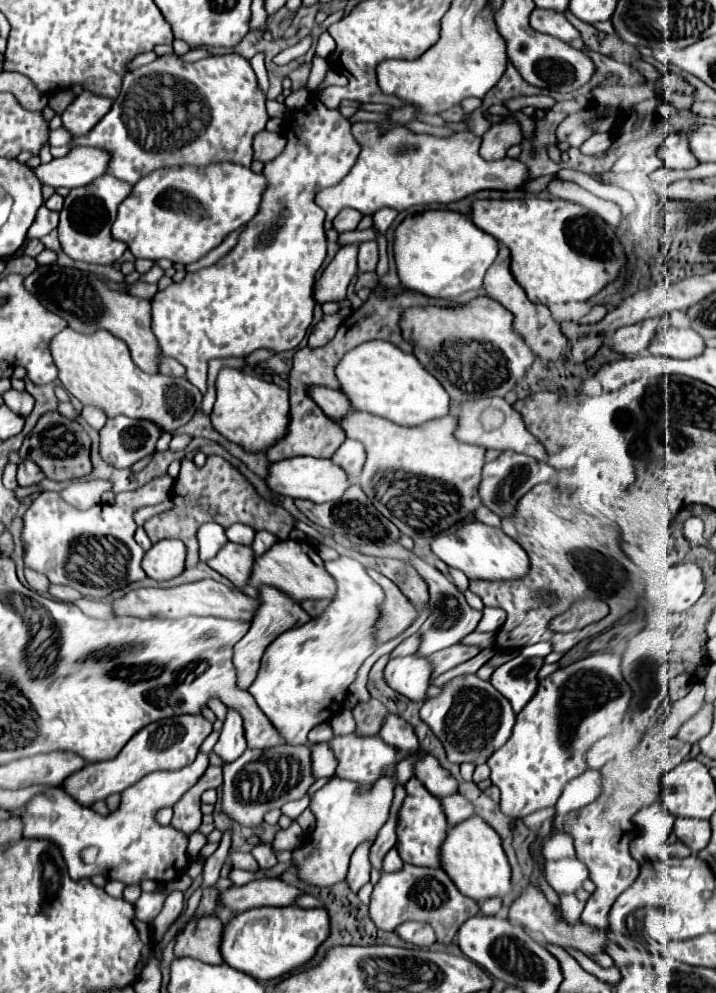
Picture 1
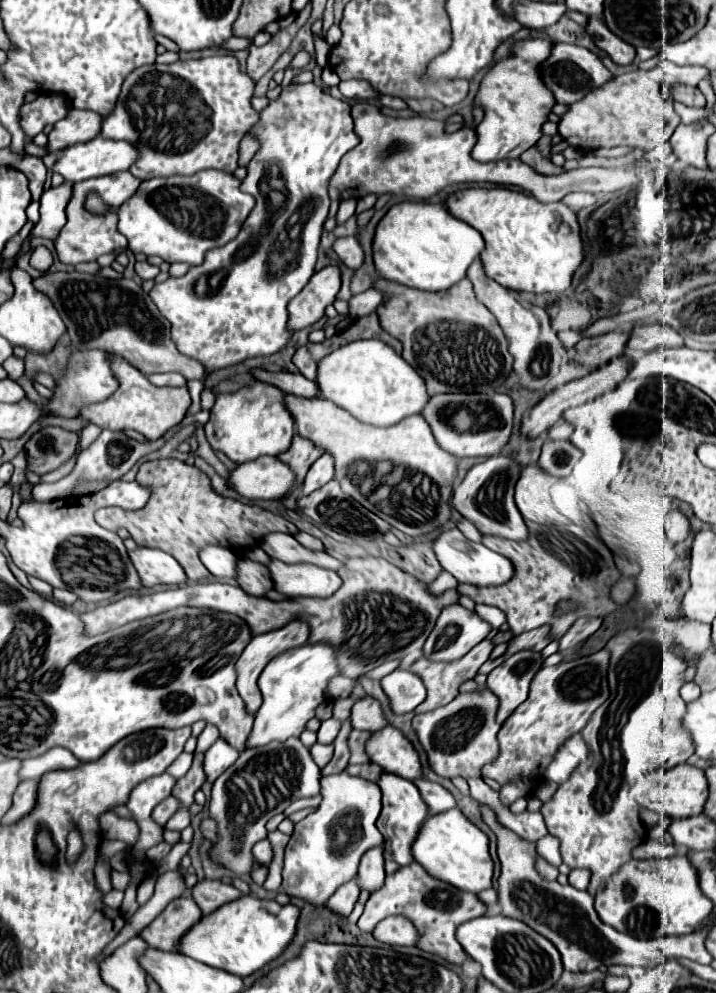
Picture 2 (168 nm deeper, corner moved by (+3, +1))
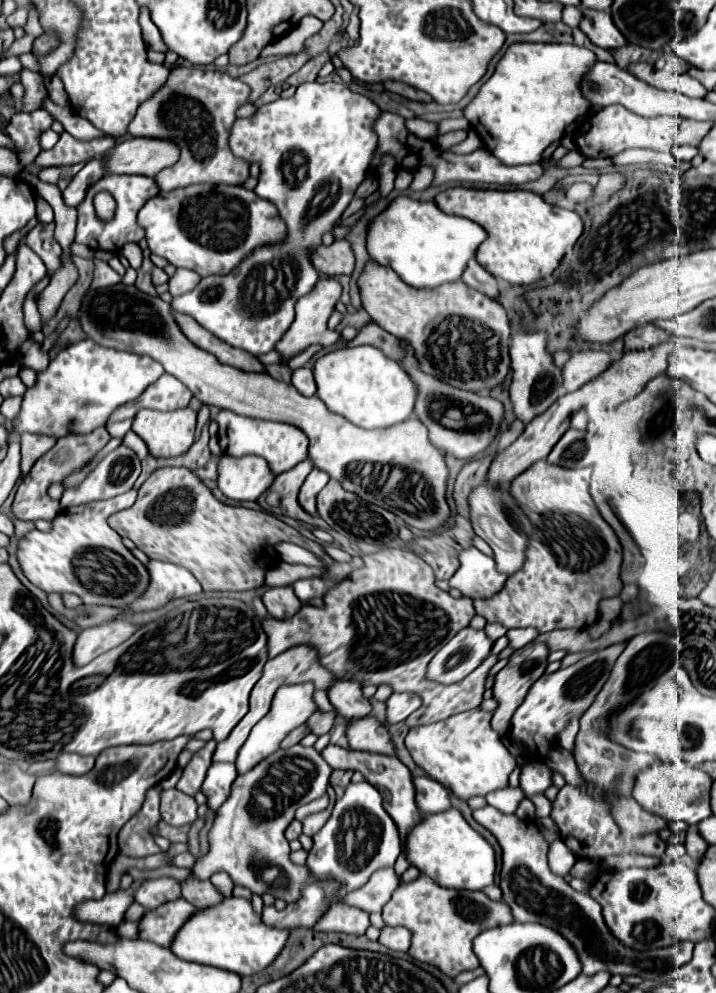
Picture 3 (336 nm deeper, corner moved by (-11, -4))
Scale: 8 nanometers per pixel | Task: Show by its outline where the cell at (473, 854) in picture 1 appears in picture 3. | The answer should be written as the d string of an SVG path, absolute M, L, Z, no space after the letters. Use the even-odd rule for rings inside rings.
M457 809L425 815L419 825L407 831L407 861L435 883L449 889L481 891L495 881L495 853L491 845L463 819Z

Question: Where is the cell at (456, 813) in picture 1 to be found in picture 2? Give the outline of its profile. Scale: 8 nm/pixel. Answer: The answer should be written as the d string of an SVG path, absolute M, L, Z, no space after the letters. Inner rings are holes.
M421 780L421 782L415 782L415 784L421 790L421 798L425 798L425 804L429 806L431 816L447 812L447 810L457 806L453 794L449 790L445 790L441 784L435 784L431 780Z

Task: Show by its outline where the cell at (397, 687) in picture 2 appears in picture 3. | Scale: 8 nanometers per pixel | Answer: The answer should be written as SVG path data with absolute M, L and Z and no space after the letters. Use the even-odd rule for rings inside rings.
M393 693L387 699L387 717L385 717L385 725L393 725L399 721L405 721L407 715L411 711L415 711L415 707L419 707L419 697L411 695L411 693Z

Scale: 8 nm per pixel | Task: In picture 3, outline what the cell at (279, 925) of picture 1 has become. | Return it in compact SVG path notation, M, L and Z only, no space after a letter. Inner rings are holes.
M227 897L213 907L193 913L191 919L183 923L169 949L183 961L199 961L203 965L227 969L237 975L253 975L279 955L287 941L287 935L289 933L283 929L267 927L261 917L253 913L249 901Z

